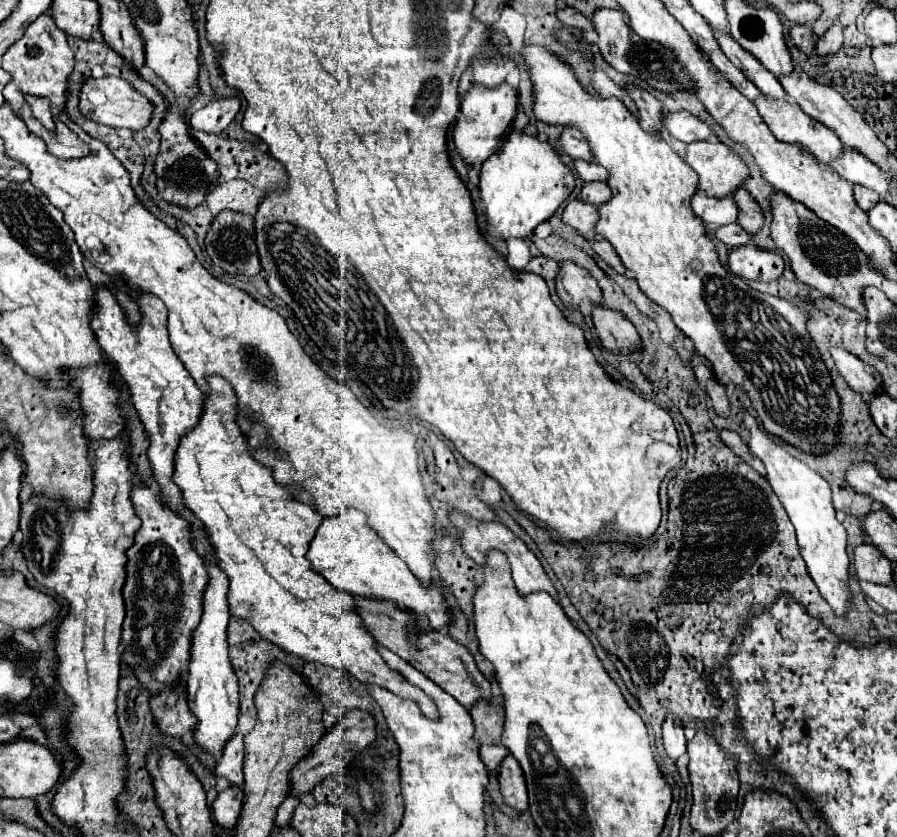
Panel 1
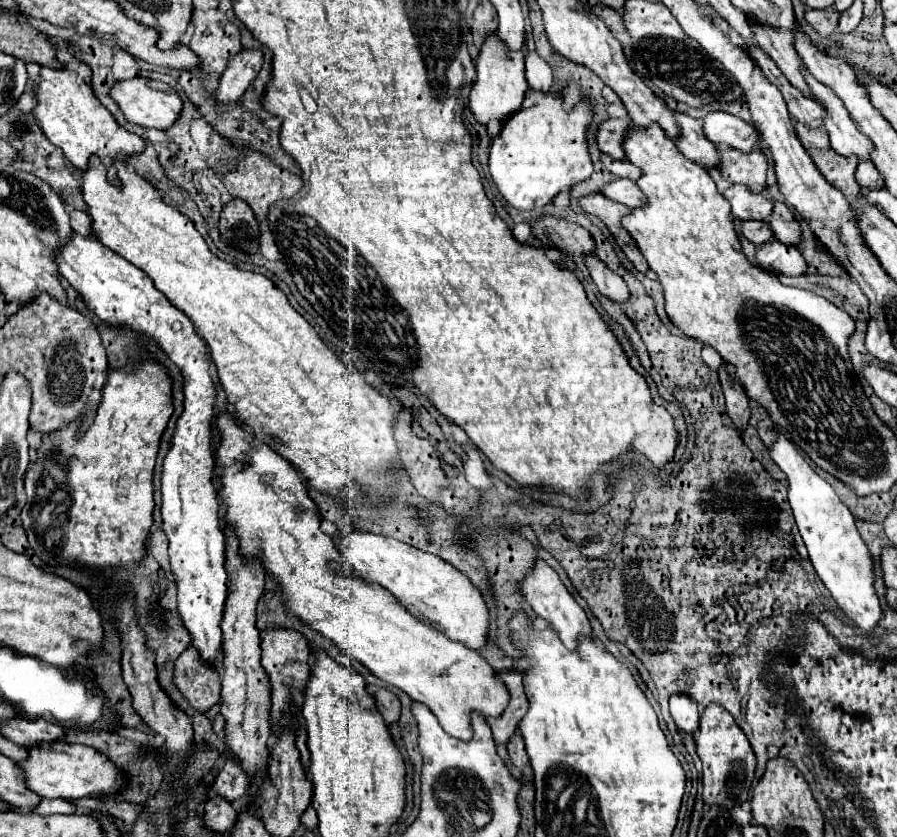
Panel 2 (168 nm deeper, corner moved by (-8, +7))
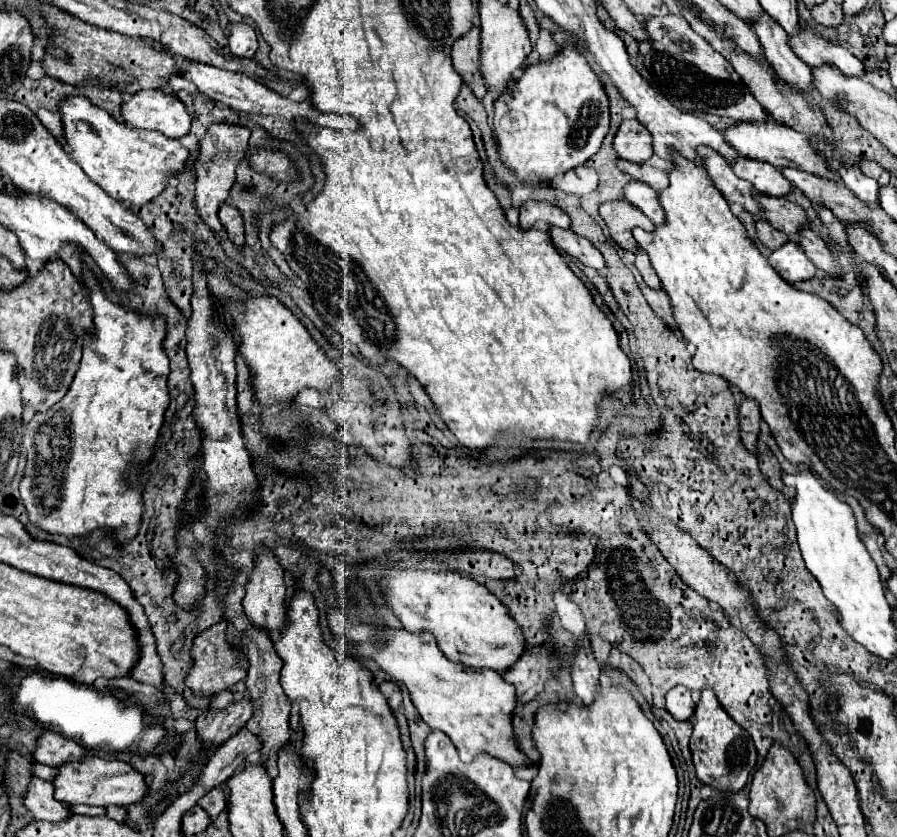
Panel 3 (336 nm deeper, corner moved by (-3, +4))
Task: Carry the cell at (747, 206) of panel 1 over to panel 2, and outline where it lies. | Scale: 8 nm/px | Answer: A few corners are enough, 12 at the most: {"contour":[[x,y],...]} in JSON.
{"contour":[[773,201],[771,229],[787,245],[801,243],[801,225],[785,203]]}

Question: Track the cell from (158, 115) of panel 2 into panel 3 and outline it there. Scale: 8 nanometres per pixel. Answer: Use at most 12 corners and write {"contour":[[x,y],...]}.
{"contour":[[138,90],[122,104],[134,128],[168,138],[188,134],[186,106],[162,90]]}

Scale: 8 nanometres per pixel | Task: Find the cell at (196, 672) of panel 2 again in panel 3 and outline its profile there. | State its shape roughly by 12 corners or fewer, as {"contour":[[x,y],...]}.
{"contour":[[218,622],[192,642],[184,684],[216,696],[246,678],[248,660],[226,648]]}

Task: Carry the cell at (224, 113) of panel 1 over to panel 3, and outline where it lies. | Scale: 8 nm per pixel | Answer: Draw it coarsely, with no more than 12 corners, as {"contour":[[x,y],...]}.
{"contour":[[234,24],[228,48],[238,58],[254,58],[258,38],[248,24]]}

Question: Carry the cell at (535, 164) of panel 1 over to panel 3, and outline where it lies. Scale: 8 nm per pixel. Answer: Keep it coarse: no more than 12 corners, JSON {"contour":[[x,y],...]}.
{"contour":[[570,44],[494,104],[502,164],[528,186],[598,152],[610,110]]}

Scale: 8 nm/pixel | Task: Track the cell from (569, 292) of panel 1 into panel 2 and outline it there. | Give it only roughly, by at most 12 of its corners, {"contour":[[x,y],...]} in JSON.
{"contour":[[551,215],[531,223],[547,247],[571,255],[593,253],[593,239],[581,225]]}

